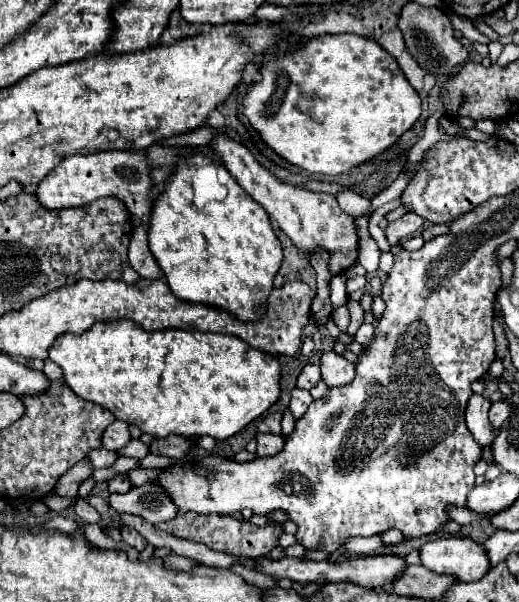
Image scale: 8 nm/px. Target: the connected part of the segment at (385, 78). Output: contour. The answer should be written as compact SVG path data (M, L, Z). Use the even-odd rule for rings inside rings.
M316 35L286 53L274 55L258 71L262 79L254 81L242 99L244 117L276 155L310 173L348 173L352 167L374 159L380 151L394 145L420 117L420 97L396 59L376 41L362 35Z

